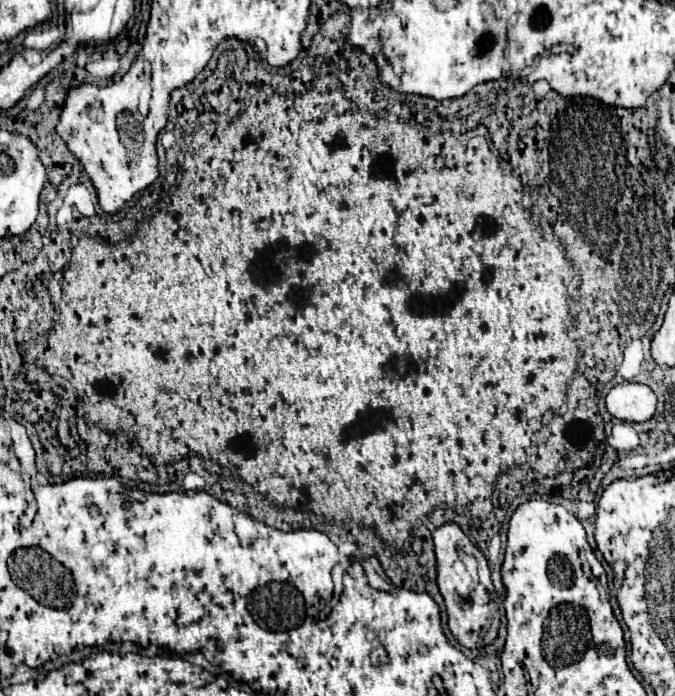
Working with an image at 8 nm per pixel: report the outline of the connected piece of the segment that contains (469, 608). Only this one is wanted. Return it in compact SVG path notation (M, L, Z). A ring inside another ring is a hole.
M445 523L439 529L435 529L433 541L435 541L435 555L437 555L437 585L447 605L451 633L463 647L469 647L469 649L481 649L493 643L499 633L501 619L499 619L499 607L495 603L495 587L491 581L487 559L455 523ZM471 547L473 547L473 555L479 561L479 577L481 577L479 583L471 579L471 575L467 573L463 565L465 549L471 549Z

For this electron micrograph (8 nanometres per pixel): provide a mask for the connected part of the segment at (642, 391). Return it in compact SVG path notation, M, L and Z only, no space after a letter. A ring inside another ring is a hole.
M623 383L607 393L607 411L629 423L641 423L655 413L655 393L641 383Z

